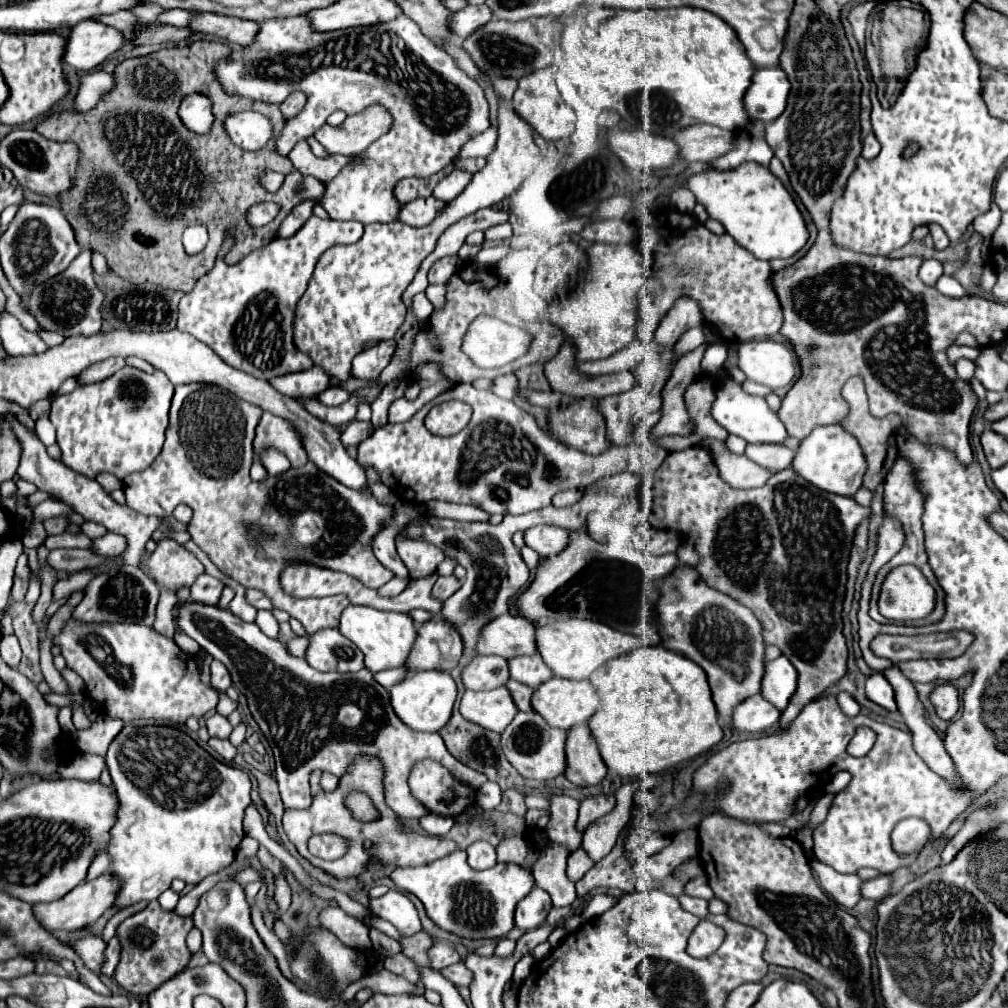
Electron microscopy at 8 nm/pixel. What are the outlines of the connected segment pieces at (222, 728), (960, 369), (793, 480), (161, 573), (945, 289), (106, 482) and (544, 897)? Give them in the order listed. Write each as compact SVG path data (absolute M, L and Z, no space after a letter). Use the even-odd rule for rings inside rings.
M214 714L212 718L208 718L206 726L208 726L210 736L216 736L216 738L228 738L232 732L232 724L222 714Z
M960 358L956 362L956 372L958 372L958 378L962 378L962 380L968 382L974 376L974 362L966 360L966 358Z
M700 446L672 452L664 462L664 472L662 466L650 472L650 482L650 508L656 516L656 526L672 526L690 536L690 544L702 558L696 568L706 584L748 606L764 626L764 642L776 644L798 670L798 688L780 718L780 728L786 730L810 700L838 684L846 674L848 646L842 634L846 568L854 532L870 514L852 512L852 498L824 492L796 472L778 474L778 478L770 478L760 488L734 490L722 478L712 478L712 458Z
M174 540L158 542L156 550L140 566L158 586L164 586L172 592L182 586L190 588L196 576L204 574L204 566L198 562L198 558Z
M942 275L942 278L938 280L938 284L936 284L936 288L942 292L942 294L946 294L946 296L966 296L968 292L962 288L962 285L952 276L950 275Z
M102 474L100 478L96 478L96 482L98 482L106 492L112 492L112 490L116 490L116 488L122 488L122 482L120 482L116 476L112 476L112 474Z
M534 886L532 892L518 902L516 912L514 912L514 924L524 930L538 928L546 920L550 908L552 908L552 904L550 904L548 892Z

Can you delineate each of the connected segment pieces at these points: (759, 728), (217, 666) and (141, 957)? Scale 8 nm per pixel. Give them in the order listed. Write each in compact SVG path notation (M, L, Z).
M762 694L744 700L744 704L738 704L734 710L734 726L740 732L766 732L778 722L778 718L780 710L768 700L764 700Z
M212 660L210 670L212 670L212 686L218 688L218 690L228 690L232 680L230 680L230 674L228 674L226 666L220 664L218 660Z
M158 900L148 902L148 906L134 916L120 922L116 936L120 940L120 962L116 966L116 982L132 990L134 996L146 996L154 992L160 984L170 980L174 974L182 972L190 960L186 948L186 936L192 930L192 918L180 918L176 912L162 910Z

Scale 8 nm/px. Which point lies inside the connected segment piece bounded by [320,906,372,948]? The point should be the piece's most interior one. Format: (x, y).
(355, 934)

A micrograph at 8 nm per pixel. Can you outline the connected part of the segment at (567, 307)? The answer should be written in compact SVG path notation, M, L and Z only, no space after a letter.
M592 244L588 248L584 282L578 284L576 292L548 306L548 320L560 326L564 334L574 340L574 346L578 348L578 362L608 358L634 340L638 320L636 294L652 276L652 270L644 268L644 260L646 256L638 246Z

